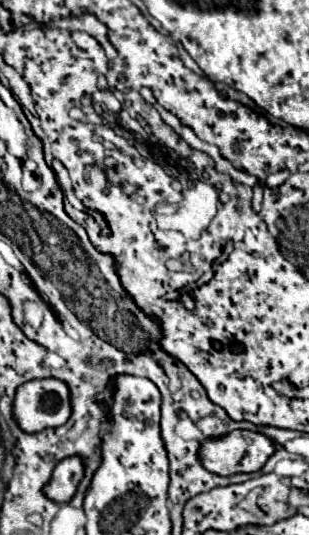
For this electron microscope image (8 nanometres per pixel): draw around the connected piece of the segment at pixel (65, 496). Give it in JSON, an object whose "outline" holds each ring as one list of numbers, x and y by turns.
{"outline":[[79,456,65,458,55,466,55,470,51,474,51,482,47,482,47,486,43,486,43,494,47,494,47,498,51,498,53,502,67,504,73,498,81,478,83,478,81,458]]}

